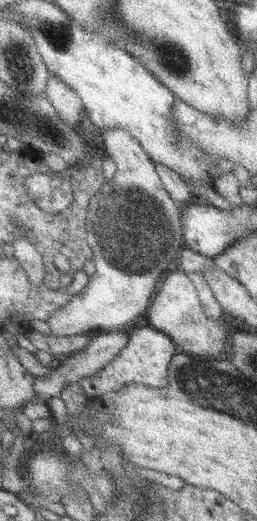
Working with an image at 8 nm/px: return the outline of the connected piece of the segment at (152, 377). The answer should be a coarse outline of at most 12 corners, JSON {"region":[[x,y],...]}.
{"region":[[150,325],[97,375],[80,381],[90,399],[129,384],[170,385],[176,343]]}

